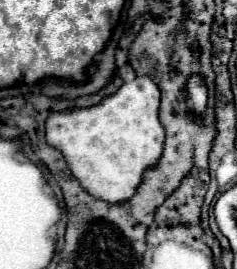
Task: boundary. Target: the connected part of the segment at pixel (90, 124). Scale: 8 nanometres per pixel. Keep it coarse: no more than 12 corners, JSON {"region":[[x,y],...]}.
{"region":[[135,76],[51,112],[47,142],[91,196],[137,190],[163,152],[159,88]]}

